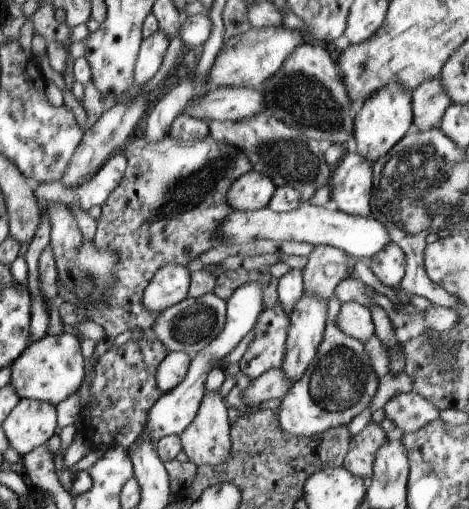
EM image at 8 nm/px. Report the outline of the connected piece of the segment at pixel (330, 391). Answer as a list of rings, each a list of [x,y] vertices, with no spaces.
[[[335,297],[328,300],[326,329],[314,361],[287,394],[273,403],[272,410],[279,417],[280,428],[290,435],[310,437],[331,427],[348,425],[356,414],[371,404],[376,393],[379,381],[364,344],[336,326],[341,307],[342,303]]]

